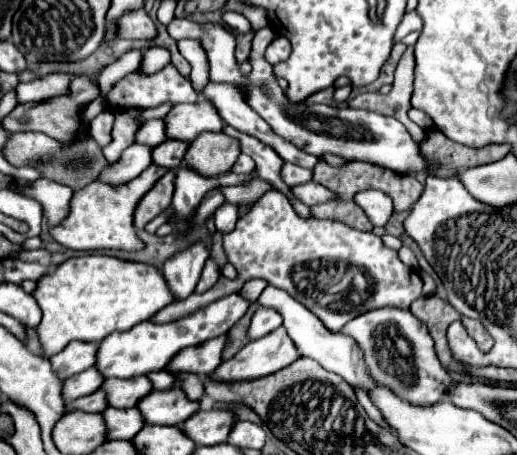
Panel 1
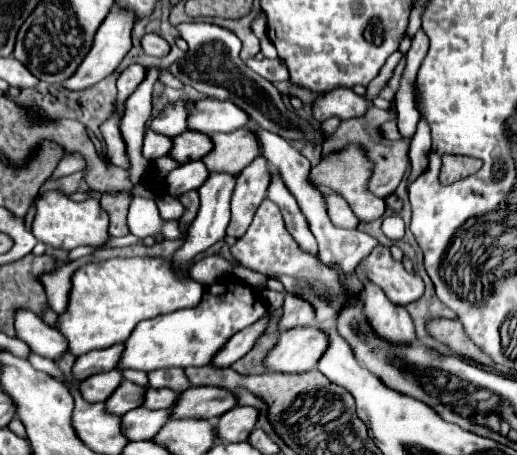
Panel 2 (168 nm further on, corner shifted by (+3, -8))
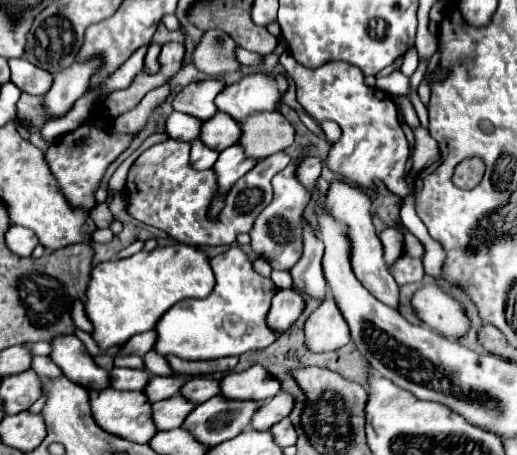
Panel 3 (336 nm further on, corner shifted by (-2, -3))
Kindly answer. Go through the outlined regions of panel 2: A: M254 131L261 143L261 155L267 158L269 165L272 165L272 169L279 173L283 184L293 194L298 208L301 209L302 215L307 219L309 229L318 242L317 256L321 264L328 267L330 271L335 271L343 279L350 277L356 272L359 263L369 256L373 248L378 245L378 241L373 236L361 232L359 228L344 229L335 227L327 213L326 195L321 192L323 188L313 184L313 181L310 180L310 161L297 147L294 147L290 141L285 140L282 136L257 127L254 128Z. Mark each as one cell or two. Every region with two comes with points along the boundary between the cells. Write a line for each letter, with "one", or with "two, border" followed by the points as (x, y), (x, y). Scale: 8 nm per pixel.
A: one

